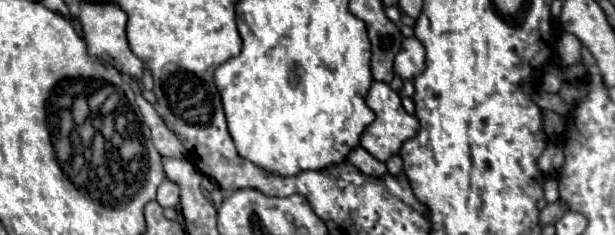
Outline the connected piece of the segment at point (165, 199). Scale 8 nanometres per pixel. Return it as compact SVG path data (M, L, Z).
M164 180L162 184L160 184L160 188L158 188L158 202L162 204L162 206L176 206L178 204L178 186L172 182L172 180Z

